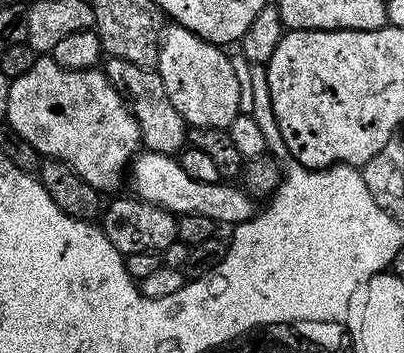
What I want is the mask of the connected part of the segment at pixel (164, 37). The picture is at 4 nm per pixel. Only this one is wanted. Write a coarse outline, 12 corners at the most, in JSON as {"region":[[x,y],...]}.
{"region":[[171,24],[156,72],[187,126],[243,112],[223,50]]}

